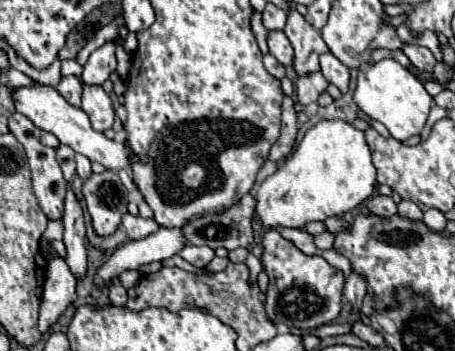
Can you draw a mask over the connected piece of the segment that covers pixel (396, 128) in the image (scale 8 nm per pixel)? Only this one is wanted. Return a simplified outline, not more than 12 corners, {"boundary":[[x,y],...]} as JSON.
{"boundary":[[395,59],[359,69],[353,99],[399,141],[433,99]]}

